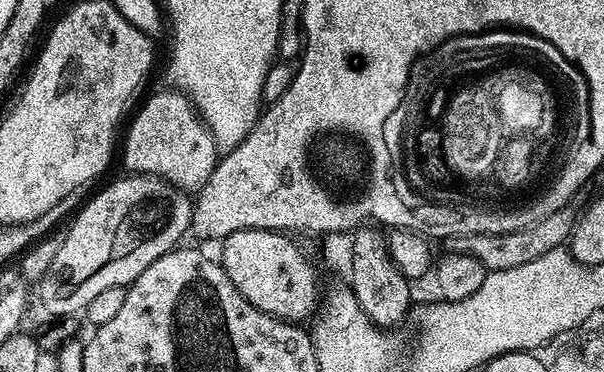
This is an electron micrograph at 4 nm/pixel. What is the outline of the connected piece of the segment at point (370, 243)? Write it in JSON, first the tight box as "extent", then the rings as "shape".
{"extent":[348,225,411,329],"shape":[[[362,225],[351,234],[352,263],[348,274],[348,286],[354,292],[356,301],[371,320],[384,329],[396,327],[411,308],[411,280],[405,277],[396,261],[390,255],[387,232],[374,225]]]}

